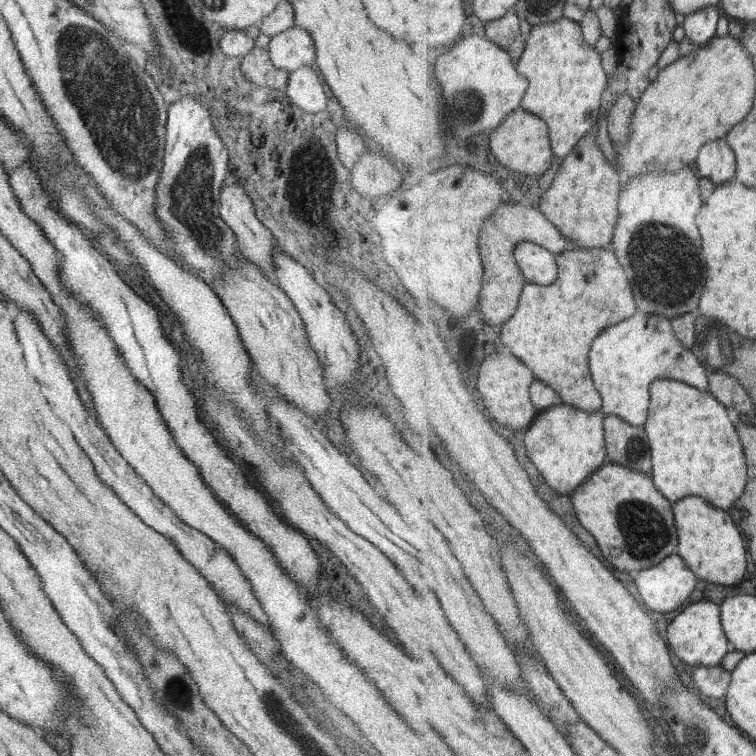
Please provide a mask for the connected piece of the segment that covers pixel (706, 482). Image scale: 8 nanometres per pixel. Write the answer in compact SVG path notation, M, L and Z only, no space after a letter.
M658 380L652 385L653 402L654 406L651 410L650 420L645 425L647 428L651 442L654 444L654 462L656 462L656 470L654 470L654 480L658 484L658 488L672 500L682 500L688 496L704 496L704 498L710 498L716 506L722 506L722 508L732 508L744 494L746 494L746 488L748 488L748 480L750 480L750 474L748 474L748 460L746 460L746 448L744 448L744 440L740 432L738 432L738 426L736 422L732 420L730 414L734 414L734 418L737 418L736 412L733 411L725 402L722 402L711 391L704 391L698 386L692 386L688 382L684 381L672 381L672 380Z

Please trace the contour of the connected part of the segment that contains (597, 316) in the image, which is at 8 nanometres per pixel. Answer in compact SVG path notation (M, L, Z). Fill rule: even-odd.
M607 247L578 248L558 253L561 263L561 277L551 285L530 283L522 295L522 310L502 326L504 340L512 346L514 354L524 358L524 362L534 370L542 382L550 383L562 393L566 403L572 403L584 410L599 411L604 408L604 394L597 388L594 372L590 368L590 350L594 340L606 332L608 326L620 324L636 316L639 312L638 299L634 291L633 278L630 278L626 265L618 258L616 250Z

